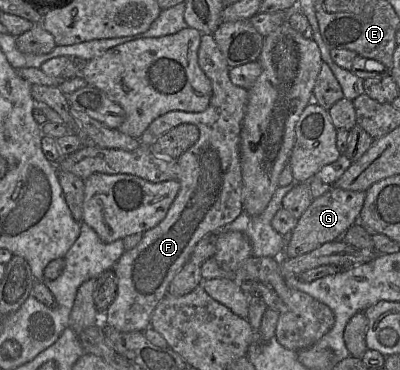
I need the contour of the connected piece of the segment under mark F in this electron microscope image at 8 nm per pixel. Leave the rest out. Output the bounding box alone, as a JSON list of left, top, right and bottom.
[101,34,248,332]

